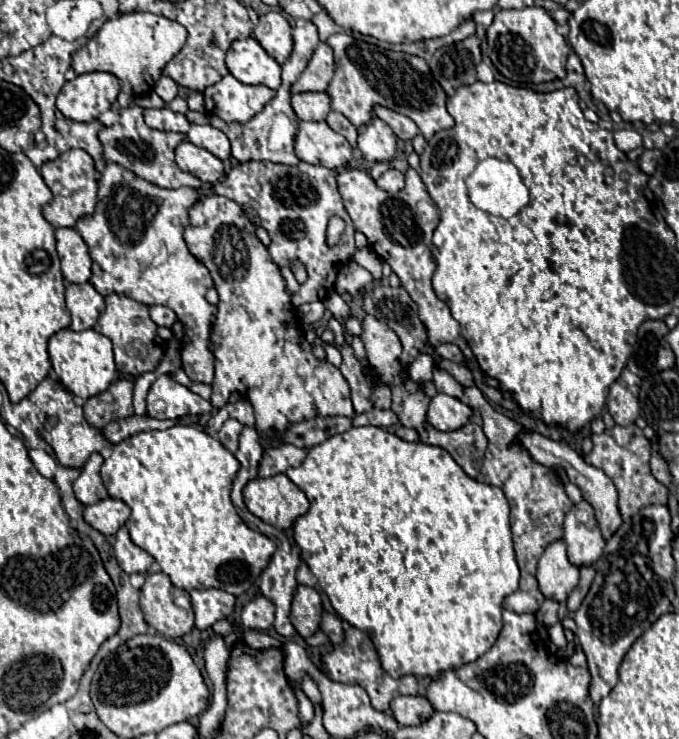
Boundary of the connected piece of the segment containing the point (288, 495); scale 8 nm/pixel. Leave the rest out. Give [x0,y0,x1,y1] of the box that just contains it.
[243,473,309,529]

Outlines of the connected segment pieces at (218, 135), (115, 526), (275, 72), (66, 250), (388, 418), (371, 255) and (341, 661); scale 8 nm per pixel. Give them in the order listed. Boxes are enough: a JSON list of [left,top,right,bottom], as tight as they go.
[[187,123,231,161],[83,497,131,535],[227,37,281,89],[55,229,91,283],[353,409,399,427],[353,247,383,280],[323,627,417,711]]

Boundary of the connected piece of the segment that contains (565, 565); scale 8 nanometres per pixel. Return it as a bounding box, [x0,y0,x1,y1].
[537,541,579,603]

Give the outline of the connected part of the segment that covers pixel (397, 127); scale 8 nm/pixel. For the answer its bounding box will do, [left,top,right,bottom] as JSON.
[375,107,419,141]

